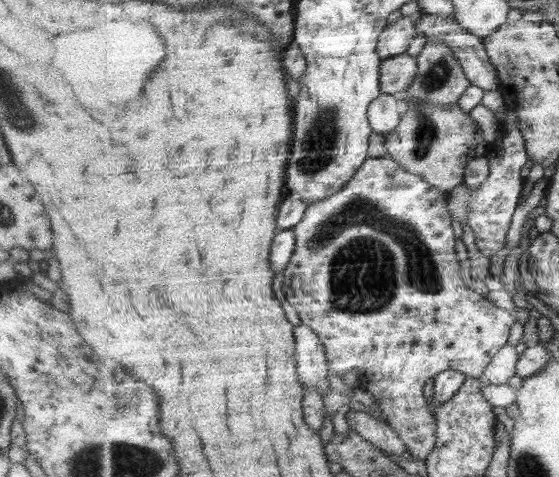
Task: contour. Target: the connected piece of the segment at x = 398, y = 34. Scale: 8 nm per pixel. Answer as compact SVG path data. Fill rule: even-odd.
M418 16L401 18L382 32L377 51L383 60L402 55L408 51L410 43L418 35L416 30L417 19Z

